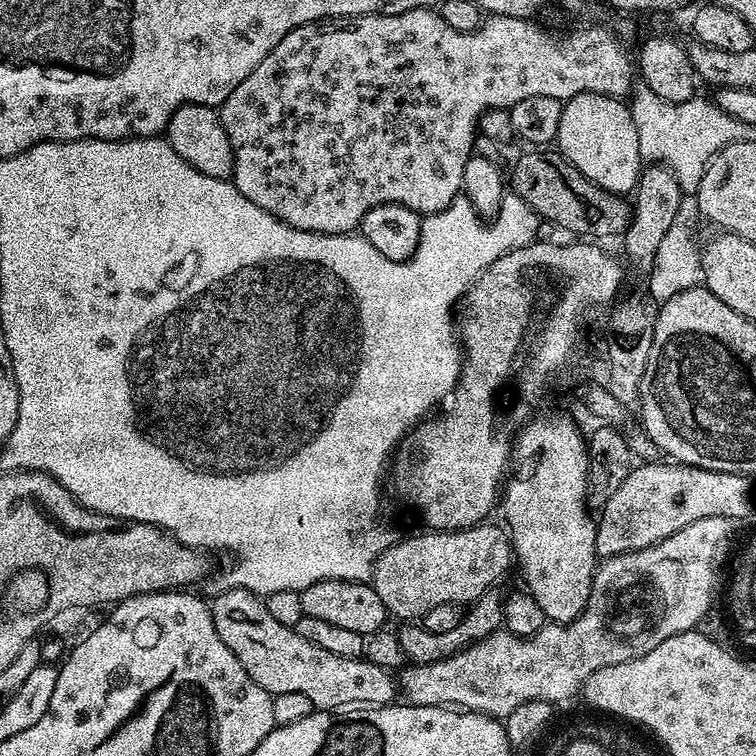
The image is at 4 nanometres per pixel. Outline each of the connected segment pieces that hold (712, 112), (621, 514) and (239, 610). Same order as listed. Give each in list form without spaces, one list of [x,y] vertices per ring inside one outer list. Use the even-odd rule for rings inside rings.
[[[643,84],[637,85],[630,98],[629,108],[638,130],[638,148],[645,163],[662,163],[678,178],[682,192],[694,194],[712,156],[734,141],[751,137],[752,130],[740,119],[727,114],[715,101],[695,96],[682,103],[660,99]]]
[[[679,462],[660,463],[637,463],[622,486],[606,502],[603,511],[599,513],[596,525],[597,557],[621,556],[627,552],[649,548],[670,538],[670,534],[690,526],[690,522],[698,522],[698,518],[725,516],[728,520],[739,522],[743,516],[751,514],[753,477],[743,476],[737,472],[715,472],[705,468],[694,468],[691,464]]]
[[[226,588],[219,593],[221,596],[211,601],[214,630],[218,630],[218,638],[230,646],[230,654],[242,662],[246,674],[258,682],[273,696],[278,694],[306,694],[310,698],[313,709],[316,710],[343,710],[349,706],[379,706],[391,704],[397,699],[398,684],[393,673],[386,668],[374,666],[363,658],[342,658],[338,654],[330,654],[330,650],[321,650],[306,642],[296,633],[295,627],[288,627],[275,621],[267,610],[265,601],[255,596],[250,590],[241,588]]]

